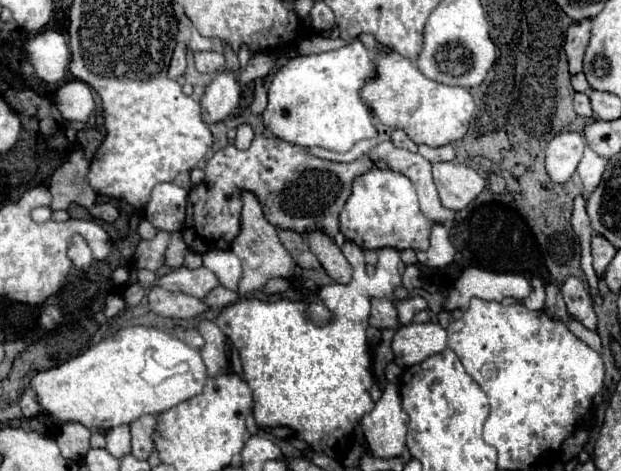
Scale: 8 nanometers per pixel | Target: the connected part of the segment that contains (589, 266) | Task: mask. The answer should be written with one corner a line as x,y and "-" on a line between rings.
581,195
575,199
571,225
573,225
573,231
577,233
579,245
581,245
581,269
585,273
587,283
589,283
591,297
599,305
603,301
601,295
599,295
599,289
597,289
599,277
595,275
595,269
593,269
593,263
591,263
591,237
593,237
593,229
589,225
589,217
587,217
587,211
585,211
585,199

